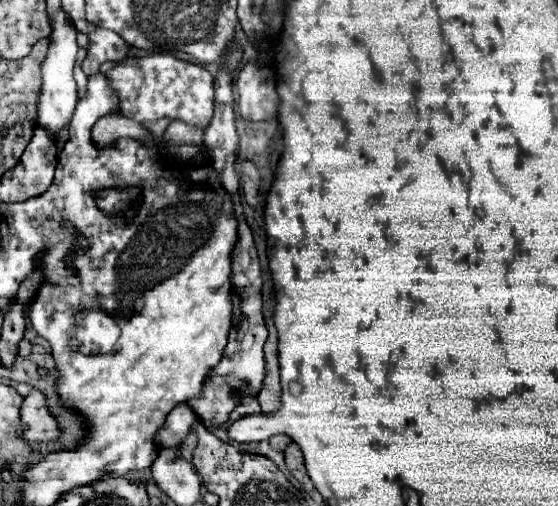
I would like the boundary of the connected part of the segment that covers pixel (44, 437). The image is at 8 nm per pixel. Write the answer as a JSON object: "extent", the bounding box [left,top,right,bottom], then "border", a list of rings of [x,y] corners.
{"extent":[21,390,59,442],"border":[[[31,390],[21,406],[23,438],[29,442],[51,442],[57,440],[59,428],[55,418],[45,406],[45,396],[39,390]]]}

